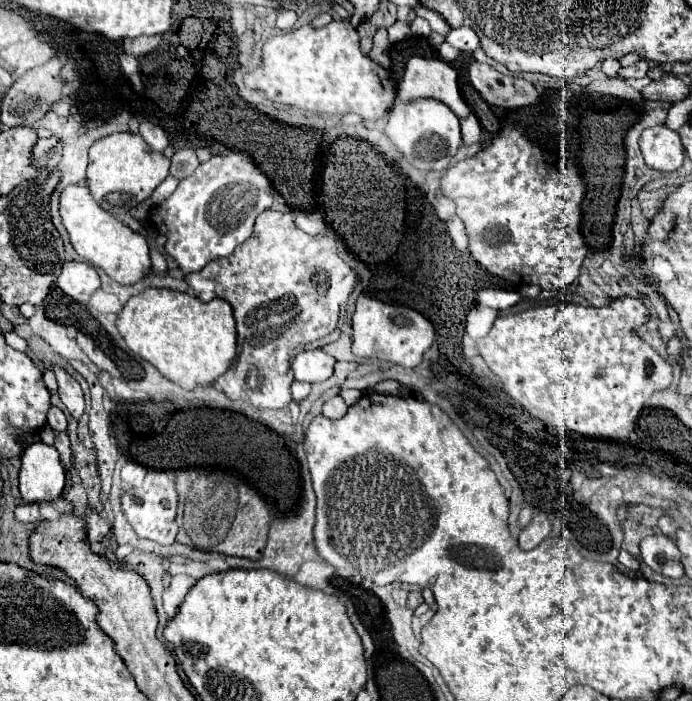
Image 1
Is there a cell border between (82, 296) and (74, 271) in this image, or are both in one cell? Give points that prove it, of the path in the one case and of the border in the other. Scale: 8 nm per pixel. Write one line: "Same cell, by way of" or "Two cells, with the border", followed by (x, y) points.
Same cell, by way of (77, 296)

